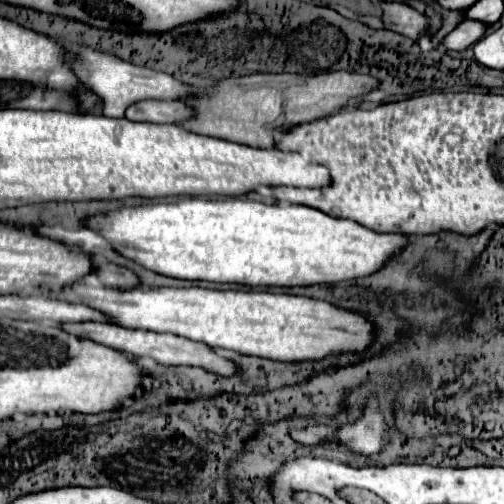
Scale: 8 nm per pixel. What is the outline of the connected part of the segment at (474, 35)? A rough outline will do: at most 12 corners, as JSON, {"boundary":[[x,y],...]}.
{"boundary":[[463,20],[441,42],[445,50],[465,50],[487,24]]}

